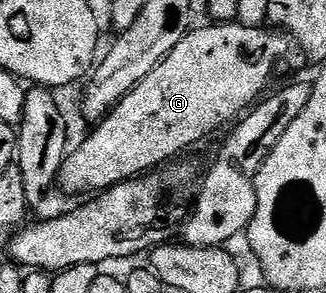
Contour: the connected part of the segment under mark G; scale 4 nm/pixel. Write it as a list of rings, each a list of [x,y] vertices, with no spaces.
[[[211,22],[208,28],[192,27],[187,36],[169,50],[153,74],[140,82],[104,120],[94,125],[91,133],[76,148],[74,145],[68,151],[59,171],[58,187],[67,192],[98,194],[115,184],[142,177],[158,169],[155,168],[158,164],[174,161],[179,158],[174,156],[181,155],[186,148],[201,143],[218,128],[226,129],[232,122],[238,121],[272,87],[271,75],[279,60],[286,58],[289,45],[288,37],[282,31],[270,26],[258,28],[255,24],[239,23]]]

